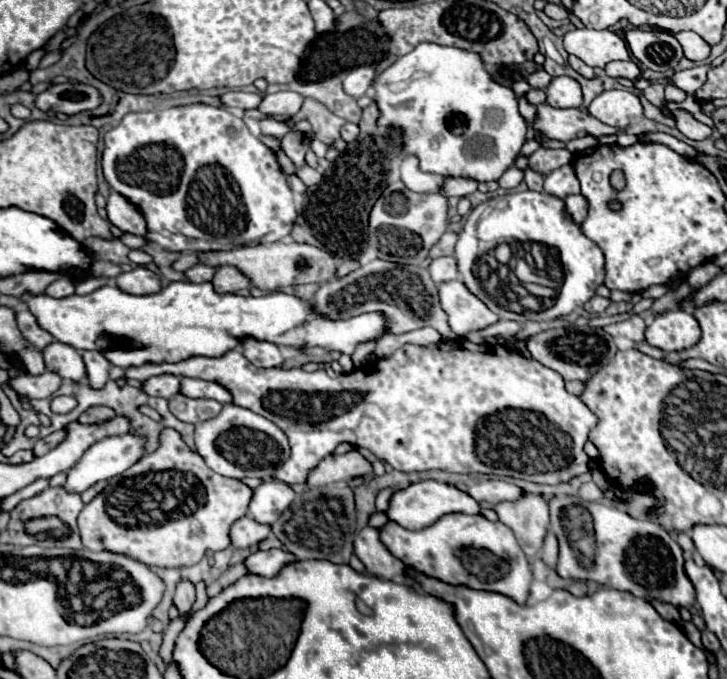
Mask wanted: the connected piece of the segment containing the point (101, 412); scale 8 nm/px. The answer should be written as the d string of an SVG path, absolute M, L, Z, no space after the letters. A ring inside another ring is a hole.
M93 407L93 409L87 409L81 417L79 417L79 423L89 423L89 425L95 425L95 423L105 423L109 419L113 419L115 413L113 409L109 407Z

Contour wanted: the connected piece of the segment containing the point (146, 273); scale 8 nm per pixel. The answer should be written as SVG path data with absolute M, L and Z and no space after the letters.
M135 267L129 273L121 273L115 281L121 291L131 295L151 295L151 293L159 293L163 287L161 277L149 271L147 267Z

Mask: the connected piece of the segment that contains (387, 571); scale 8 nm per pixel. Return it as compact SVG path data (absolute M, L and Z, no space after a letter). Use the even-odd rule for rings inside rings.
M363 527L353 543L353 553L363 561L367 573L393 579L393 575L405 575L405 565L391 555L391 551L381 543L379 529Z

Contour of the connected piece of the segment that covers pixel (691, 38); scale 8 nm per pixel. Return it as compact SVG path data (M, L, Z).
M681 31L675 35L677 41L681 43L683 47L683 55L691 61L705 61L709 57L709 51L711 47L707 45L707 41L703 41L697 33L693 31Z

